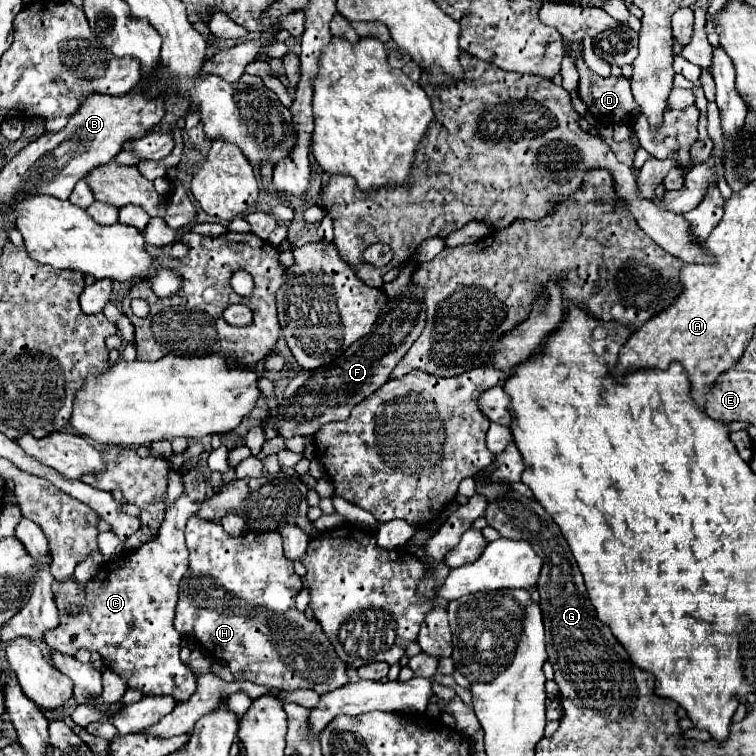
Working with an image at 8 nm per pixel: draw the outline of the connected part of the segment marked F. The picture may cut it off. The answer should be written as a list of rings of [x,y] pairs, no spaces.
[[[410,281],[396,297],[388,299],[382,313],[378,315],[378,321],[374,323],[372,335],[366,335],[354,345],[350,345],[350,349],[346,349],[346,353],[334,365],[326,365],[316,371],[302,371],[298,377],[294,377],[284,389],[282,393],[284,397],[278,403],[276,411],[268,411],[266,417],[262,419],[262,427],[266,427],[266,419],[272,419],[278,435],[290,439],[294,435],[312,435],[326,423],[344,421],[346,417],[350,417],[350,411],[362,399],[372,395],[378,387],[382,387],[388,381],[396,363],[420,337],[424,323],[426,323],[426,305],[422,287]]]

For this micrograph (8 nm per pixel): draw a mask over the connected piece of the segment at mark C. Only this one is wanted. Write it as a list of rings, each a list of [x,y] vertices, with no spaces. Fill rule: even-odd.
[[[190,467],[182,471],[182,483],[184,493],[174,501],[170,509],[166,509],[158,537],[154,537],[154,541],[148,541],[142,547],[120,555],[118,559],[106,561],[114,565],[102,565],[100,571],[86,585],[80,585],[74,577],[66,577],[66,581],[54,581],[54,601],[58,605],[62,625],[58,625],[58,629],[52,629],[44,637],[44,643],[48,643],[50,649],[56,649],[64,655],[74,655],[78,649],[96,651],[104,659],[106,667],[118,673],[128,683],[128,687],[136,687],[144,695],[170,695],[176,701],[188,701],[188,697],[196,689],[194,675],[180,661],[180,633],[174,629],[174,615],[178,601],[178,583],[188,571],[184,527],[186,521],[200,509],[202,501],[206,499],[206,477],[198,467]],[[72,605],[80,607],[82,611],[70,613]]]

